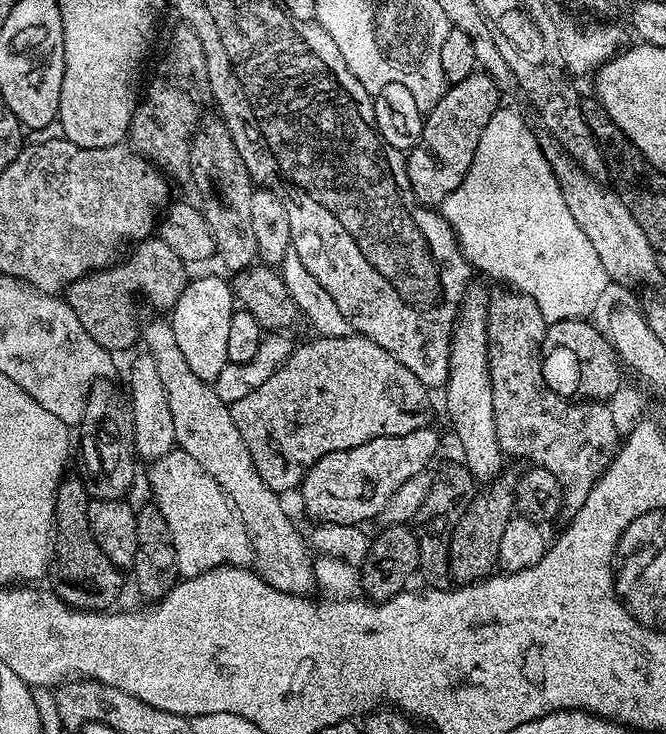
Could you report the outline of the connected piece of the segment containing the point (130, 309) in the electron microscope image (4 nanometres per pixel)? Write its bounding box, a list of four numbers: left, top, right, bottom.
[66,238,190,354]

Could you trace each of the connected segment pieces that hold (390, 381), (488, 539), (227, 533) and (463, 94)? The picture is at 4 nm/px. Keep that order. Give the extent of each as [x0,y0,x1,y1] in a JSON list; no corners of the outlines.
[[230,334,430,494],[448,470,517,585],[148,450,253,576],[407,70,501,206]]

